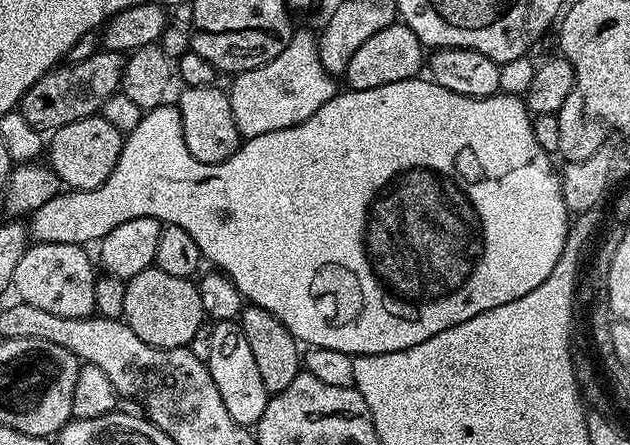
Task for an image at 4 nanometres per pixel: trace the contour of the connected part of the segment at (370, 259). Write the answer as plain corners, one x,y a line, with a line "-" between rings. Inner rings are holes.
427,77
393,81
393,85
381,85
377,89
343,89
325,101
313,117
289,129
277,129
273,133
248,139
235,150
233,157
220,163
202,163
193,157
193,153
189,153
189,145
185,145
181,129
179,108
167,106
144,110
137,129
126,132
116,167
99,188
64,190
32,211
29,215
30,238
36,243
87,245
90,239
104,239
113,229
117,229
117,225
121,225
123,219
153,217
164,225
172,223
185,229
185,233
197,241
197,249
201,249
204,260
208,264
211,262
212,268
228,275
250,306
273,313
273,317
277,317
277,321
281,321
281,325
285,325
285,329
289,329
300,344
337,349
337,353
352,357
410,349
412,345
421,345
421,341
429,341
429,337
437,337
437,333
445,333
445,329
453,329
453,325
461,325
461,321
469,321
469,317
477,317
477,313
485,313
489,309
497,309
497,305
506,305
509,301
517,301
517,297
525,297
529,289
537,289
537,285
553,273
567,245
569,212
562,196
560,172
551,164
552,156
548,151
537,145
531,124
533,115
520,96
500,93
474,99
453,93

